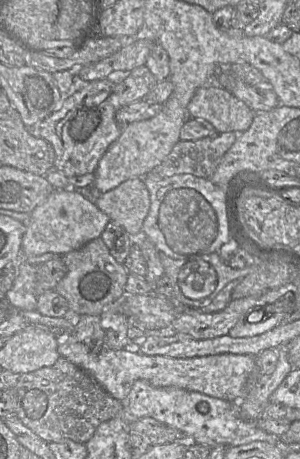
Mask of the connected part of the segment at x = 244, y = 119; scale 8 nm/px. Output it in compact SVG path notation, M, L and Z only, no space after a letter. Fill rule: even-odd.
M213 82L196 90L187 109L192 118L210 122L219 133L244 132L255 116L243 101Z

